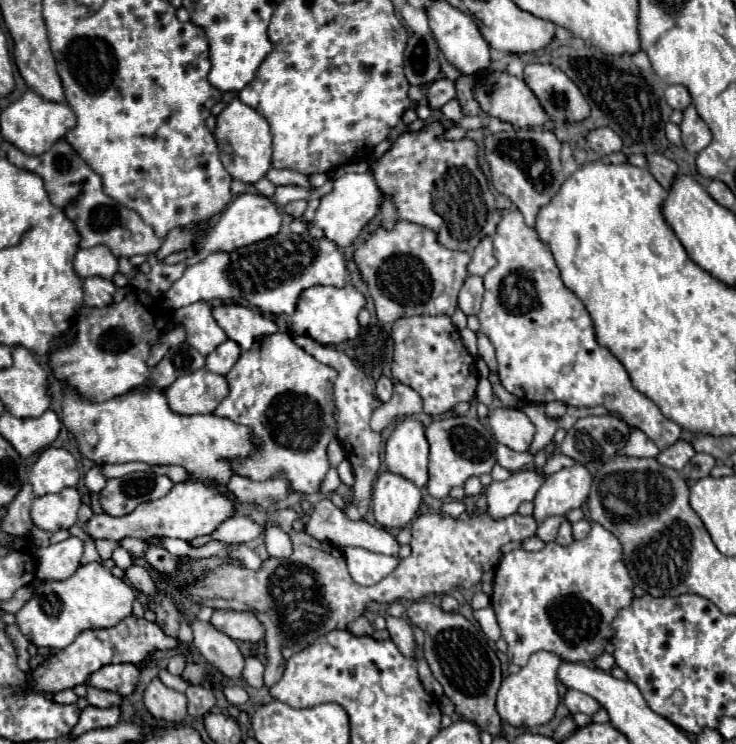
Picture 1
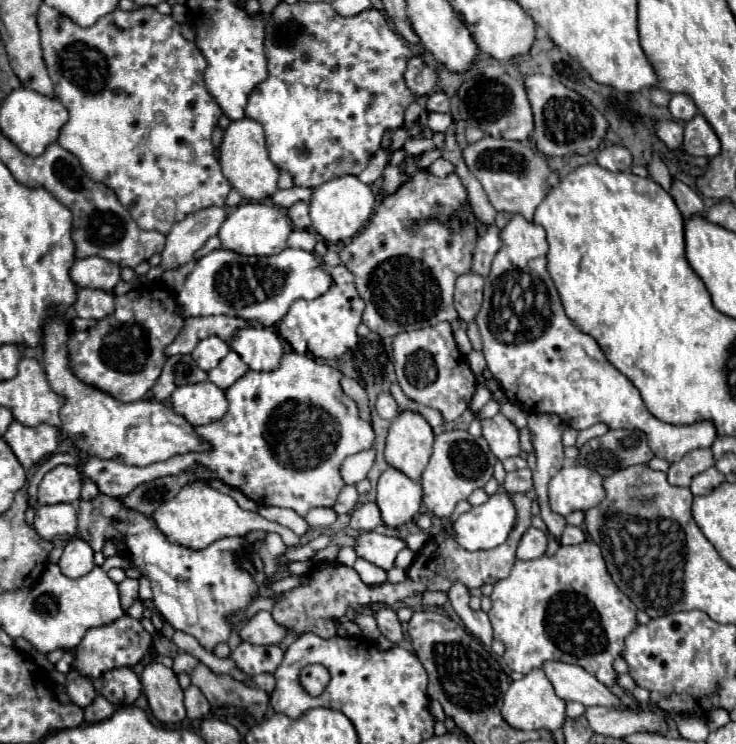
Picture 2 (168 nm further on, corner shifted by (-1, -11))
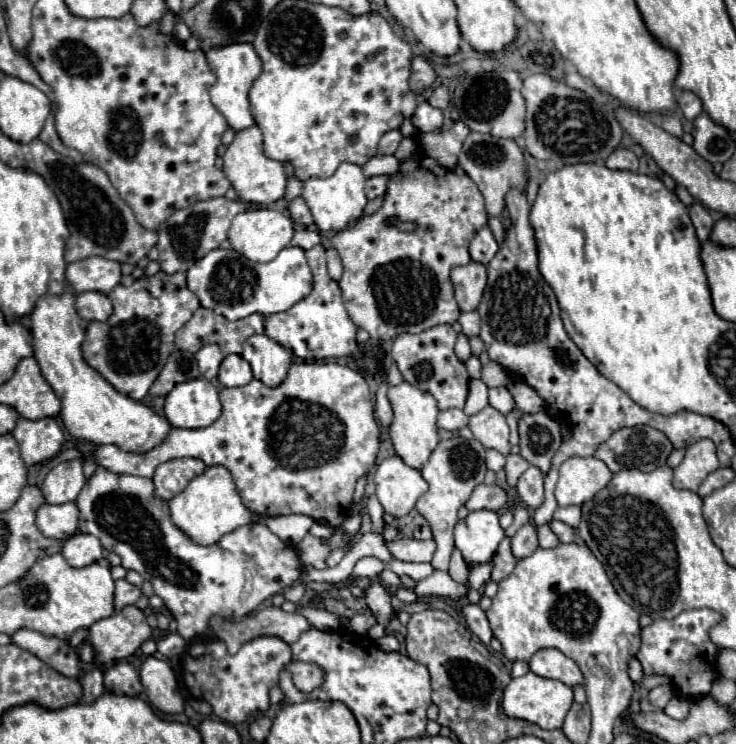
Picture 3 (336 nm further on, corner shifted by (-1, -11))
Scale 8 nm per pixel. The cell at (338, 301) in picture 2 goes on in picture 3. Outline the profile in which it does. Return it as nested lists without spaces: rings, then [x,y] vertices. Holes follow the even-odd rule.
[[[315,245],[305,255],[313,273],[313,291],[309,297],[301,299],[291,309],[277,315],[269,315],[265,321],[265,335],[275,339],[279,345],[283,345],[301,359],[329,359],[351,355],[358,348],[355,341],[357,325],[347,315],[339,283],[327,275],[325,249],[321,245]]]

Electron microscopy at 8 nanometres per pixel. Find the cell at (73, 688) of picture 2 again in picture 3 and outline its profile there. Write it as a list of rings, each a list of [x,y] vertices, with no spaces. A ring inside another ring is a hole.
[[[21,629],[13,635],[13,643],[25,651],[31,651],[33,655],[37,655],[43,663],[47,663],[57,673],[61,673],[65,677],[81,679],[79,657],[77,657],[75,649],[69,647],[67,641],[45,637],[37,631]]]

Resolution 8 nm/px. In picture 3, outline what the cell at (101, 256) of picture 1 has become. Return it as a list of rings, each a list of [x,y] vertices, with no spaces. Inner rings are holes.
[[[87,257],[67,265],[67,281],[73,285],[77,293],[111,293],[111,289],[121,281],[121,265],[105,257]]]

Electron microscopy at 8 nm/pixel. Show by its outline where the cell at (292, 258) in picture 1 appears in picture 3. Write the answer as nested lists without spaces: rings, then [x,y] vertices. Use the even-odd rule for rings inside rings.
[[[285,247],[277,259],[269,263],[249,261],[233,249],[213,249],[187,271],[187,287],[197,295],[203,307],[237,321],[253,313],[273,315],[287,311],[311,293],[313,275],[301,247]]]

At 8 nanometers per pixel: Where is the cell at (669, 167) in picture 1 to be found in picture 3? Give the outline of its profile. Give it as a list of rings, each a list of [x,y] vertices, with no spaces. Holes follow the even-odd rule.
[[[695,201],[695,203],[689,207],[689,217],[691,217],[693,225],[695,225],[697,237],[699,237],[701,241],[709,239],[709,233],[711,233],[711,227],[713,227],[713,219],[709,217],[709,211],[707,211],[701,203]]]

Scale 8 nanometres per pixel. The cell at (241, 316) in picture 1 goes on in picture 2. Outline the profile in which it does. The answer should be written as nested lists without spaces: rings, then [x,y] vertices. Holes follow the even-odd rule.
[[[249,327],[235,333],[231,349],[253,371],[275,371],[283,355],[283,343],[275,331],[263,327]]]

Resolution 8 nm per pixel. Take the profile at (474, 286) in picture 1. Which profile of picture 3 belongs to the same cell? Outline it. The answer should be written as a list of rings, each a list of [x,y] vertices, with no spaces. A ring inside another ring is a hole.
[[[473,261],[463,267],[453,267],[451,281],[455,287],[455,299],[457,299],[459,309],[475,311],[487,283],[487,267]]]

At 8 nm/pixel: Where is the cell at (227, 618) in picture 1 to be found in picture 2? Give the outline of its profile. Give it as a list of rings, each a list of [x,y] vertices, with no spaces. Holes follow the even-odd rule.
[[[259,611],[245,623],[239,635],[243,641],[253,645],[273,645],[285,639],[287,627],[281,627],[269,611]]]

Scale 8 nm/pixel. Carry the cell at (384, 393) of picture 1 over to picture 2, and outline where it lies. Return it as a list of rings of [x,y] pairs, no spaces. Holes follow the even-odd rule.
[[[381,393],[377,397],[377,405],[375,407],[377,407],[379,417],[383,417],[383,419],[395,419],[397,417],[397,403],[391,397],[391,393]]]

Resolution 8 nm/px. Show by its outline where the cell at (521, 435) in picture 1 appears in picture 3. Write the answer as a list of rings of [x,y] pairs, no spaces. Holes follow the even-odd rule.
[[[485,407],[477,415],[469,417],[469,429],[473,431],[473,437],[481,441],[487,449],[495,449],[503,455],[511,453],[509,443],[509,427],[505,423],[503,413],[499,413],[493,407]]]

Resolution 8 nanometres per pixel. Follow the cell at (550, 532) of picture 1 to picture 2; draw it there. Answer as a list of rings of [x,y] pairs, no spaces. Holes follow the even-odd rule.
[[[529,527],[517,547],[517,559],[529,561],[529,559],[537,559],[541,555],[545,555],[547,549],[547,535],[535,527]]]

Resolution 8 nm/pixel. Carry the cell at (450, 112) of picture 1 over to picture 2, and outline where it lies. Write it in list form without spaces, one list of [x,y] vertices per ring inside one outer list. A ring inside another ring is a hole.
[[[427,113],[427,119],[425,119],[425,127],[429,127],[431,131],[441,131],[441,133],[445,133],[447,131],[447,127],[451,125],[451,121],[453,121],[453,117],[449,115],[449,113]]]

